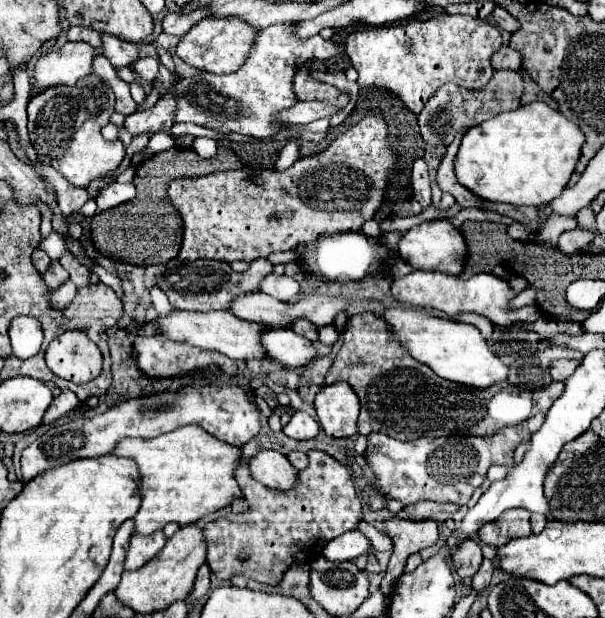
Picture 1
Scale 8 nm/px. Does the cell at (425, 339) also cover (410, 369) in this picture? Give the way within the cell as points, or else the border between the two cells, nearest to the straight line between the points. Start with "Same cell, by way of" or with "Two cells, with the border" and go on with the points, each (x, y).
Two cells, with the border (387, 328), (394, 333), (394, 339), (397, 339), (397, 342), (404, 345), (407, 352), (417, 362), (429, 366), (437, 376), (449, 380)

